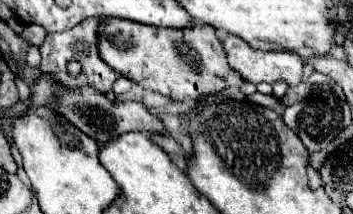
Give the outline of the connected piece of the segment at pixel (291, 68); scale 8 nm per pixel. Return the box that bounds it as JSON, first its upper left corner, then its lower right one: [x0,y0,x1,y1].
[222,34,302,86]

